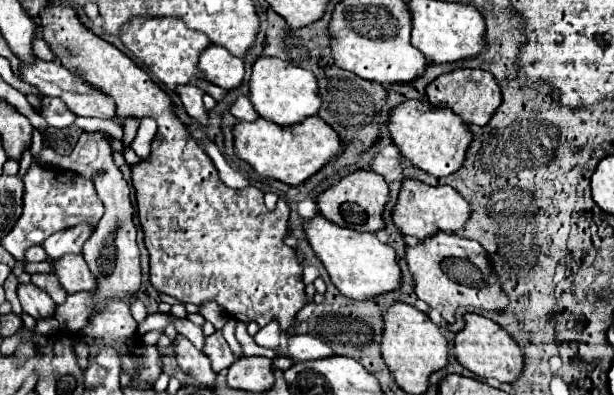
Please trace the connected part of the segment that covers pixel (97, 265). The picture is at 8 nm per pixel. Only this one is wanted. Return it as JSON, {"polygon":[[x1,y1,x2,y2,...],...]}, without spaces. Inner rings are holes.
{"polygon":[[83,132,73,148,73,152,67,156,57,154,50,147,44,148,39,155,39,162,48,163,75,174,81,174,89,178,95,184,95,190,105,206,103,218,97,222,97,228,93,230,91,238,83,246,83,258,89,266,89,270,97,278,97,290,95,292,77,292,73,296,67,296,63,304,57,306,57,322,61,324,61,330,65,332,81,332,85,326,89,326,91,316,95,310,105,310,107,302,117,298,125,304,131,304,135,294,141,286,141,266,139,266,139,246,137,246,137,228,133,224,133,206,129,198,129,186,121,174,121,170,113,162,113,148,111,148,111,136,107,132]]}

